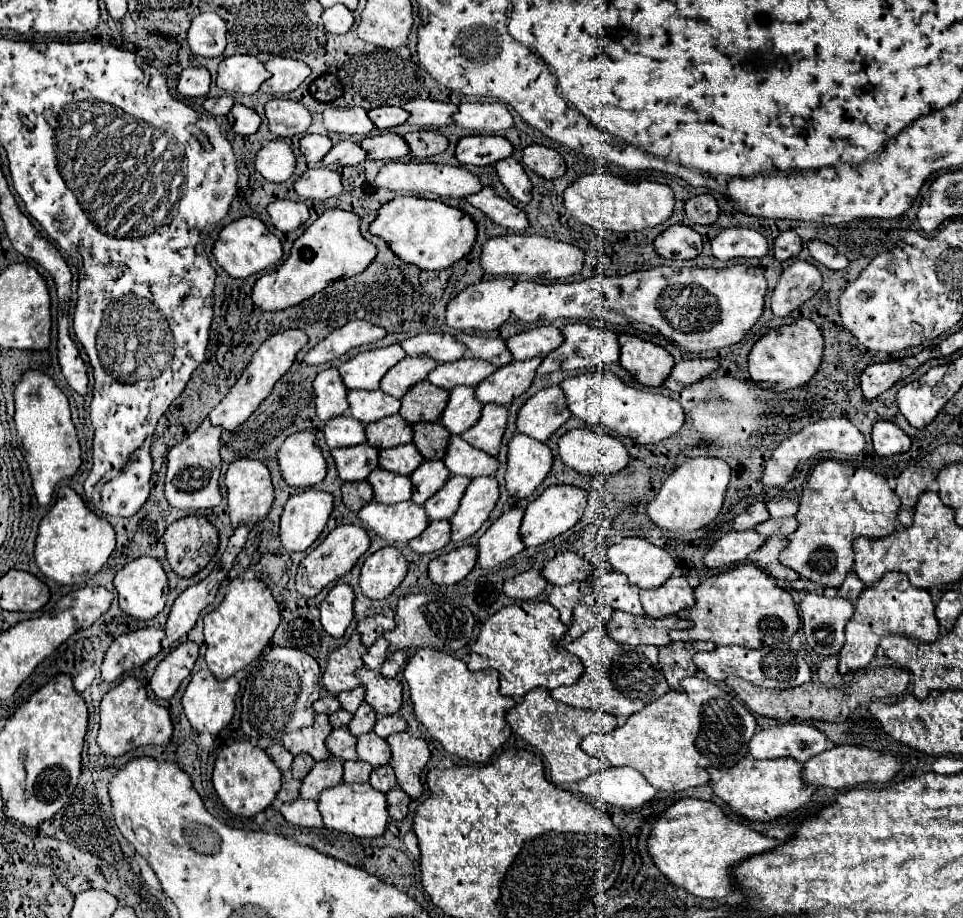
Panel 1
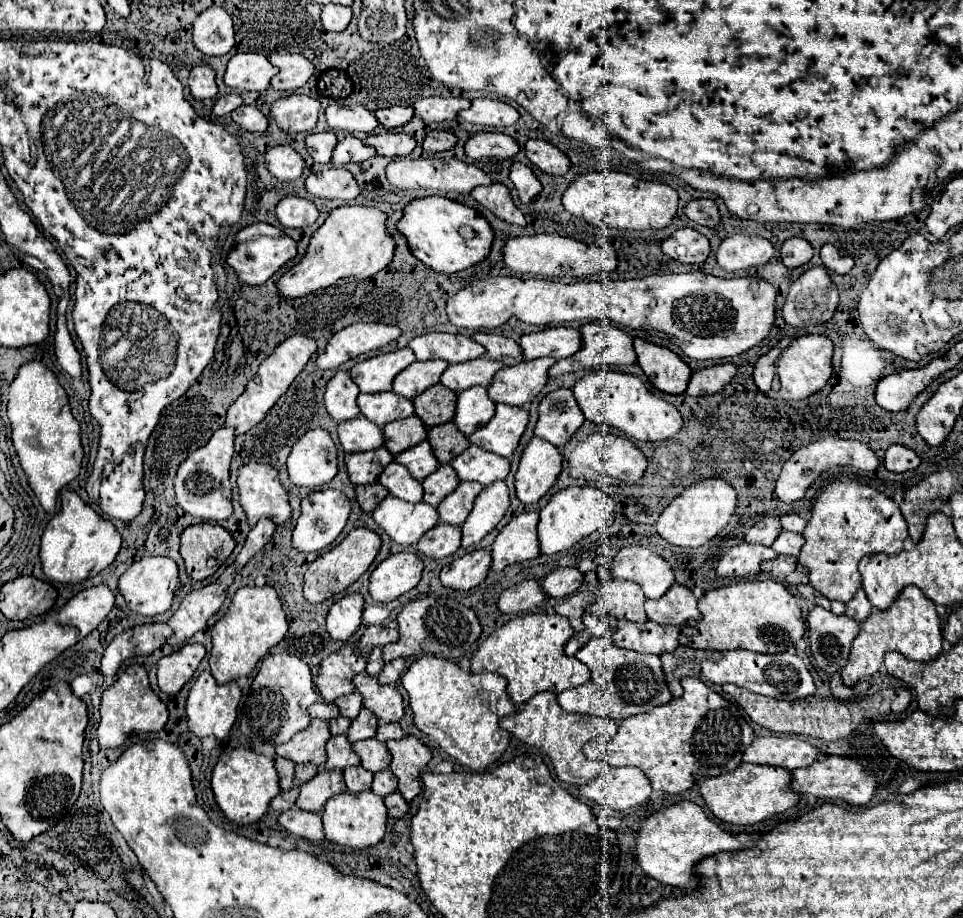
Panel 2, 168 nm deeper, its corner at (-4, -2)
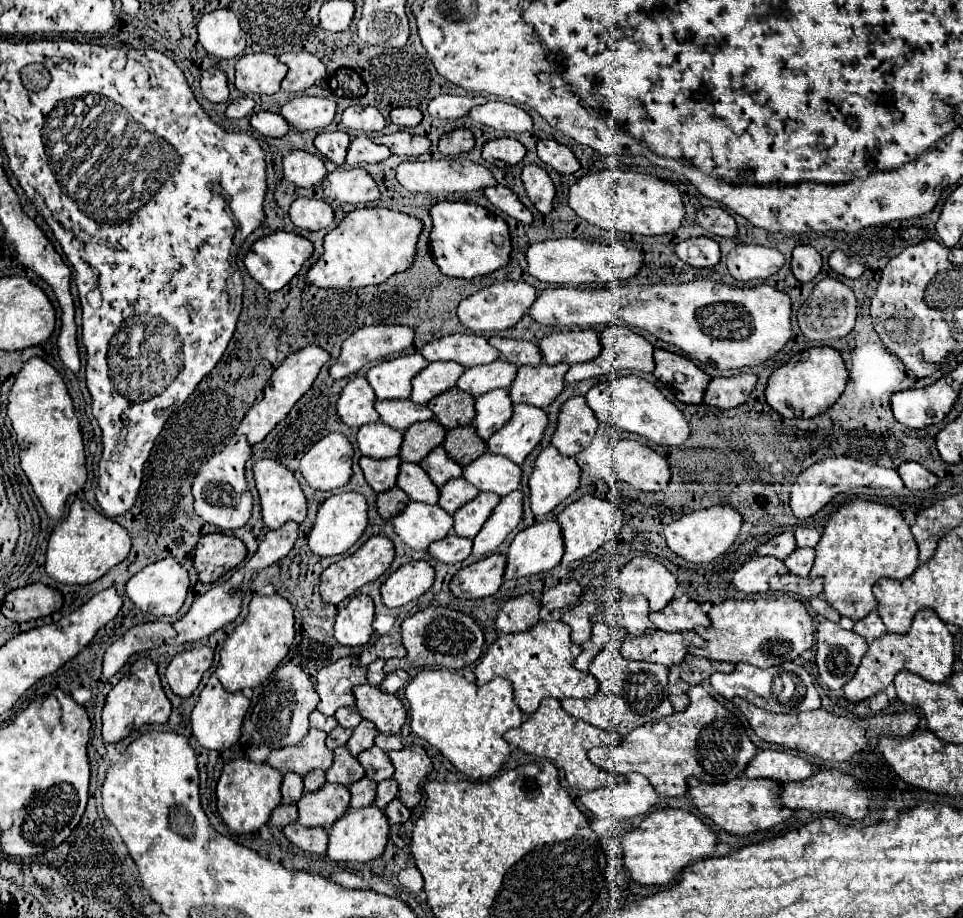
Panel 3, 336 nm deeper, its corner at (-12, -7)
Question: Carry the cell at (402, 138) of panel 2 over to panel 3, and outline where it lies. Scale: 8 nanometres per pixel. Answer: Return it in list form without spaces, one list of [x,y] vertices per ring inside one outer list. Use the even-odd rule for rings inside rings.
[[[408,132],[378,136],[378,138],[374,138],[374,142],[388,146],[392,150],[392,154],[396,154],[396,156],[408,156],[408,158],[422,156],[430,148],[430,140],[426,136],[416,136],[416,134],[408,134]]]

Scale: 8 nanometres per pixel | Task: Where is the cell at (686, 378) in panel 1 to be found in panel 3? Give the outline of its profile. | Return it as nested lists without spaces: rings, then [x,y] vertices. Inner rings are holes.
[[[738,374],[738,376],[730,376],[730,378],[712,378],[708,388],[706,388],[706,394],[704,394],[704,404],[716,406],[722,410],[736,408],[736,406],[744,404],[744,400],[752,392],[754,384],[756,384],[754,374]]]

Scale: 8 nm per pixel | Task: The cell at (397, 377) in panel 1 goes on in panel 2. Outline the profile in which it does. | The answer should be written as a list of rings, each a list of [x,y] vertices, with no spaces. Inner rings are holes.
[[[428,359],[428,361],[414,361],[412,365],[408,365],[396,379],[394,379],[394,387],[392,391],[406,397],[406,399],[414,399],[418,397],[422,391],[426,391],[428,387],[436,385],[442,377],[442,373],[446,371],[448,361],[442,359]]]

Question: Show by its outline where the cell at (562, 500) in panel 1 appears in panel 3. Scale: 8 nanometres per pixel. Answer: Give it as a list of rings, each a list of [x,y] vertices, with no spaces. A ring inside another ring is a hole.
[[[584,496],[572,504],[568,504],[560,514],[558,514],[558,524],[562,528],[562,538],[564,538],[564,556],[562,564],[582,560],[594,550],[598,550],[606,540],[614,538],[620,528],[622,528],[622,510],[616,508],[610,500],[606,498],[596,498],[596,496]]]

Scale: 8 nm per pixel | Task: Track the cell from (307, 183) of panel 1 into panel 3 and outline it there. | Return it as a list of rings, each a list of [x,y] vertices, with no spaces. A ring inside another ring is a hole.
[[[338,168],[336,172],[324,176],[320,188],[326,200],[336,200],[342,204],[366,204],[380,196],[378,186],[362,168]]]

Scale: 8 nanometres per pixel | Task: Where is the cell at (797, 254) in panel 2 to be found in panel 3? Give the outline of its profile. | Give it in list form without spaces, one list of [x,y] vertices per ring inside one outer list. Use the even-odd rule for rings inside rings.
[[[800,244],[794,248],[794,252],[792,252],[792,274],[800,282],[812,280],[820,272],[820,268],[822,268],[822,258],[820,258],[816,248],[812,248],[808,244]]]

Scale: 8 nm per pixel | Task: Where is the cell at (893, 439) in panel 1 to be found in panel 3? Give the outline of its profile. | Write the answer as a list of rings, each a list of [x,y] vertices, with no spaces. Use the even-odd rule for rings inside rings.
[[[904,462],[898,468],[898,474],[900,474],[904,486],[910,490],[926,490],[938,482],[938,478],[918,462]]]

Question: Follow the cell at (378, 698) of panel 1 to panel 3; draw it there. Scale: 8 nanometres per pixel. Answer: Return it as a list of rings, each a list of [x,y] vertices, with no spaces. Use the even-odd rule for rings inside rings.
[[[356,686],[356,708],[362,718],[376,724],[382,734],[398,734],[406,722],[406,708],[396,694],[386,694],[378,686]]]

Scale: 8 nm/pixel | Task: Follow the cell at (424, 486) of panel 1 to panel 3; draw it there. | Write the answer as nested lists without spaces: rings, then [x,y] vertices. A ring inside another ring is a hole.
[[[454,478],[444,486],[440,486],[438,506],[444,508],[448,514],[454,514],[454,510],[470,502],[472,498],[476,498],[476,494],[478,494],[478,488],[474,488],[470,482],[466,482],[464,478]]]

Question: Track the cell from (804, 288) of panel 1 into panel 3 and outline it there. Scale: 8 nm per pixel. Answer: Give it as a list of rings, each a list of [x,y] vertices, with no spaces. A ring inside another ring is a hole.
[[[822,278],[808,300],[800,306],[796,320],[802,330],[802,334],[810,340],[828,340],[828,338],[842,338],[854,328],[854,318],[856,318],[856,298],[854,292],[842,284],[836,278]]]

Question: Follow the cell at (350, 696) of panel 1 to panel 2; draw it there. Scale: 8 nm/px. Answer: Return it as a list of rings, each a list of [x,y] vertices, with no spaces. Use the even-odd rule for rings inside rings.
[[[354,691],[352,695],[340,697],[340,699],[336,701],[336,705],[338,705],[338,709],[340,709],[340,715],[342,715],[342,717],[354,719],[354,717],[360,713],[360,709],[362,709],[362,697]]]

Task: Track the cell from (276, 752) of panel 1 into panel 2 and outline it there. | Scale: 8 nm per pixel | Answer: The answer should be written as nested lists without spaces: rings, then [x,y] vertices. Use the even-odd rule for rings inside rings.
[[[274,757],[274,763],[280,777],[280,789],[288,791],[294,785],[294,763],[284,757]]]

